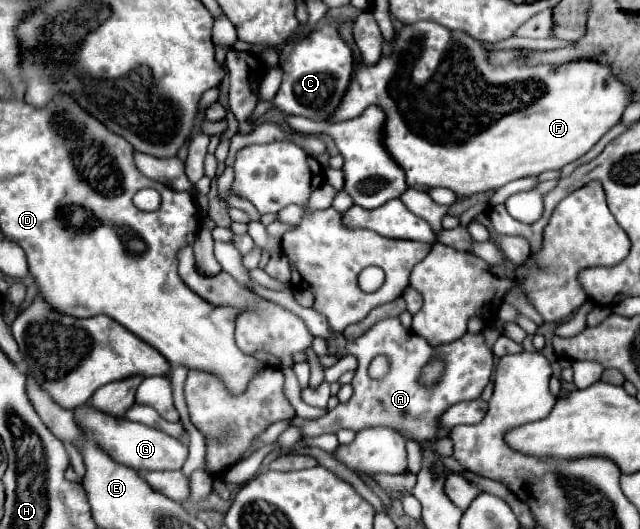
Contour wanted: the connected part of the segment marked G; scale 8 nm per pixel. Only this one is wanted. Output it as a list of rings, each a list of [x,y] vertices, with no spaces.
[[[80,406],[74,410],[76,420],[80,422],[84,434],[100,444],[102,450],[108,450],[108,454],[128,468],[140,470],[140,472],[152,472],[152,470],[180,470],[188,458],[188,446],[184,446],[180,440],[156,430],[148,428],[138,422],[130,422],[126,418],[110,418],[108,414],[96,412],[90,406]]]

